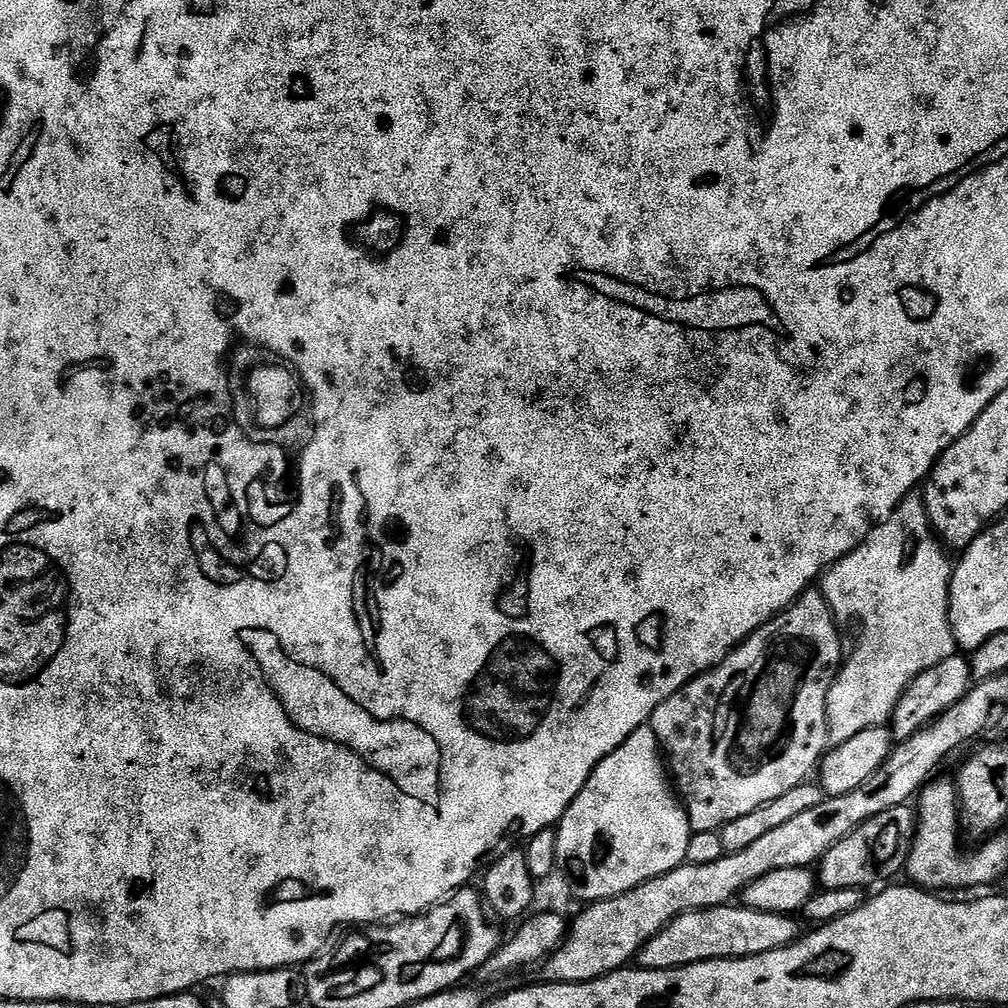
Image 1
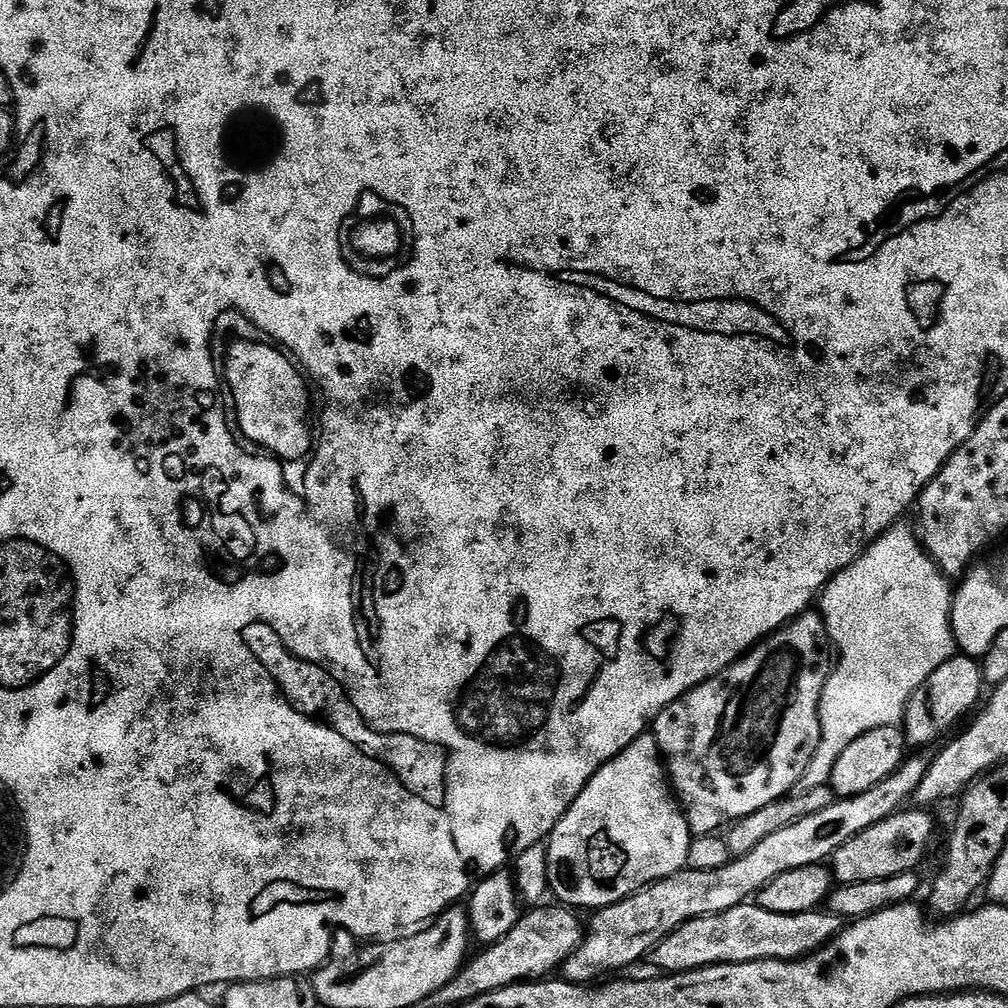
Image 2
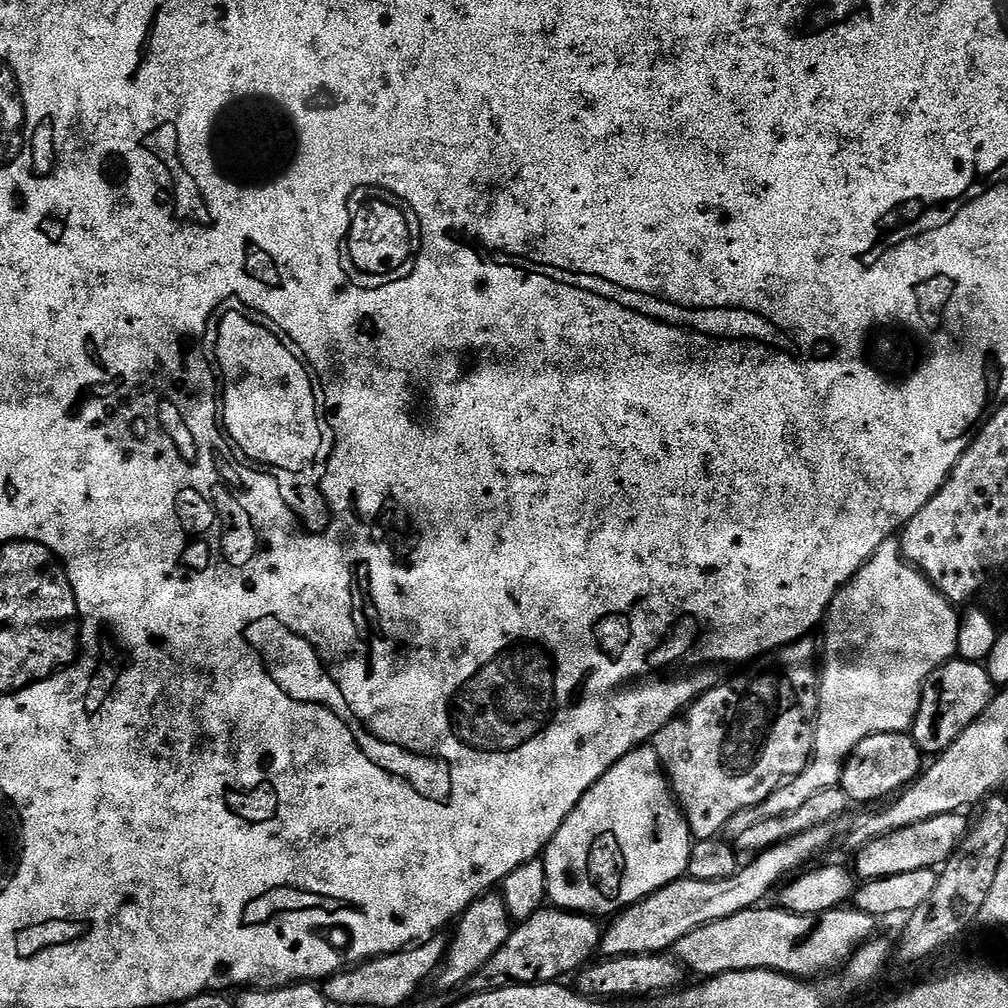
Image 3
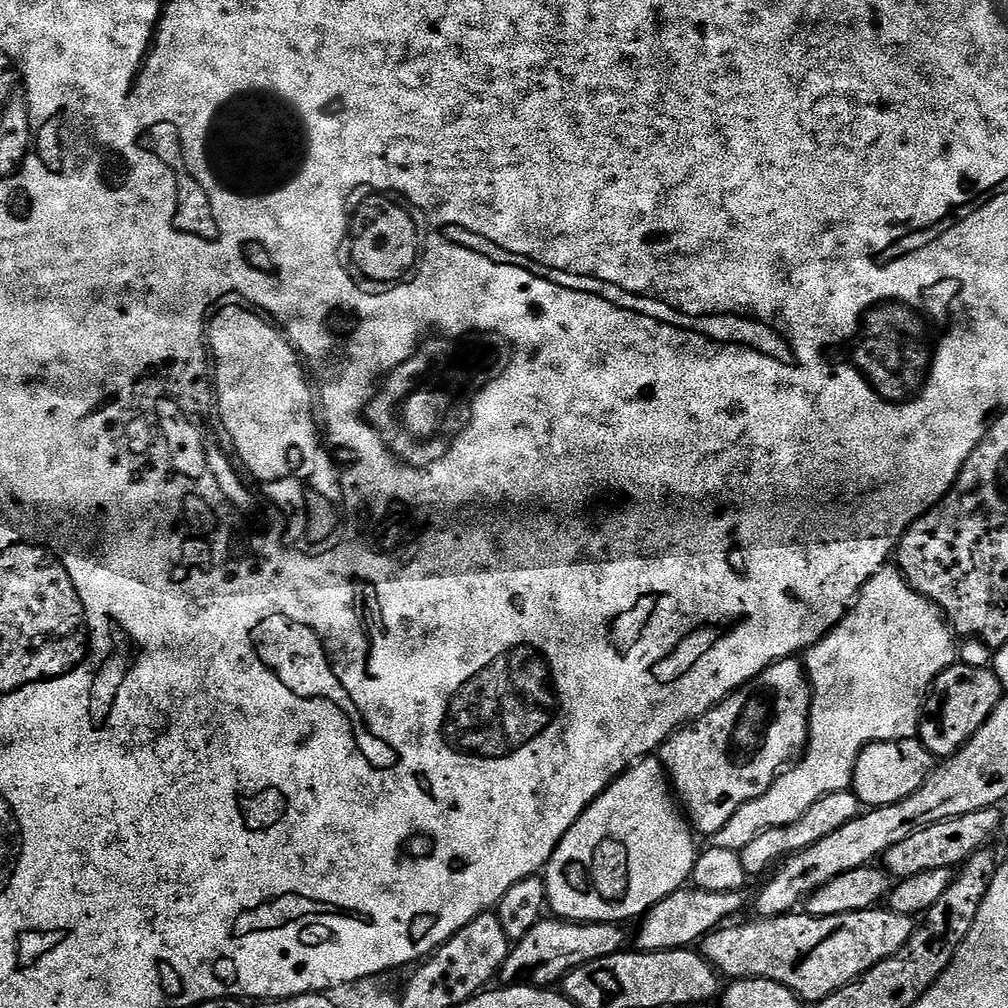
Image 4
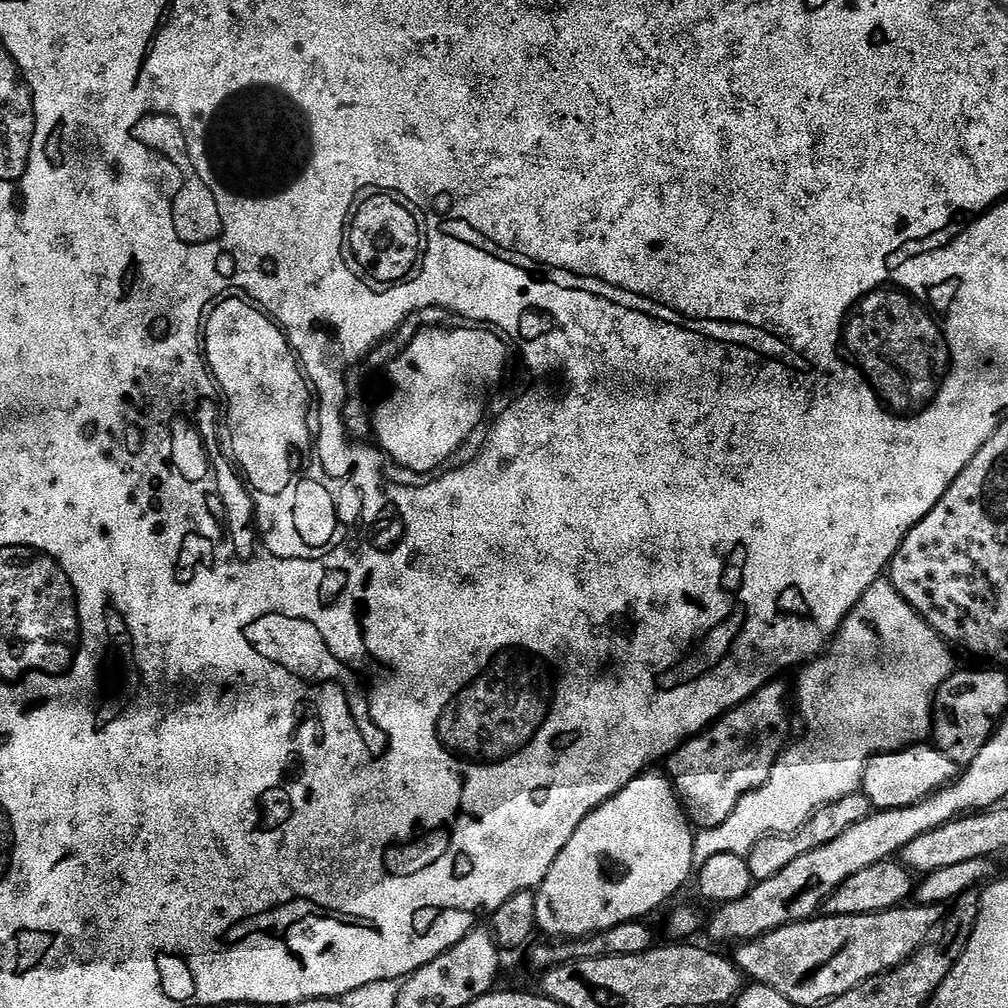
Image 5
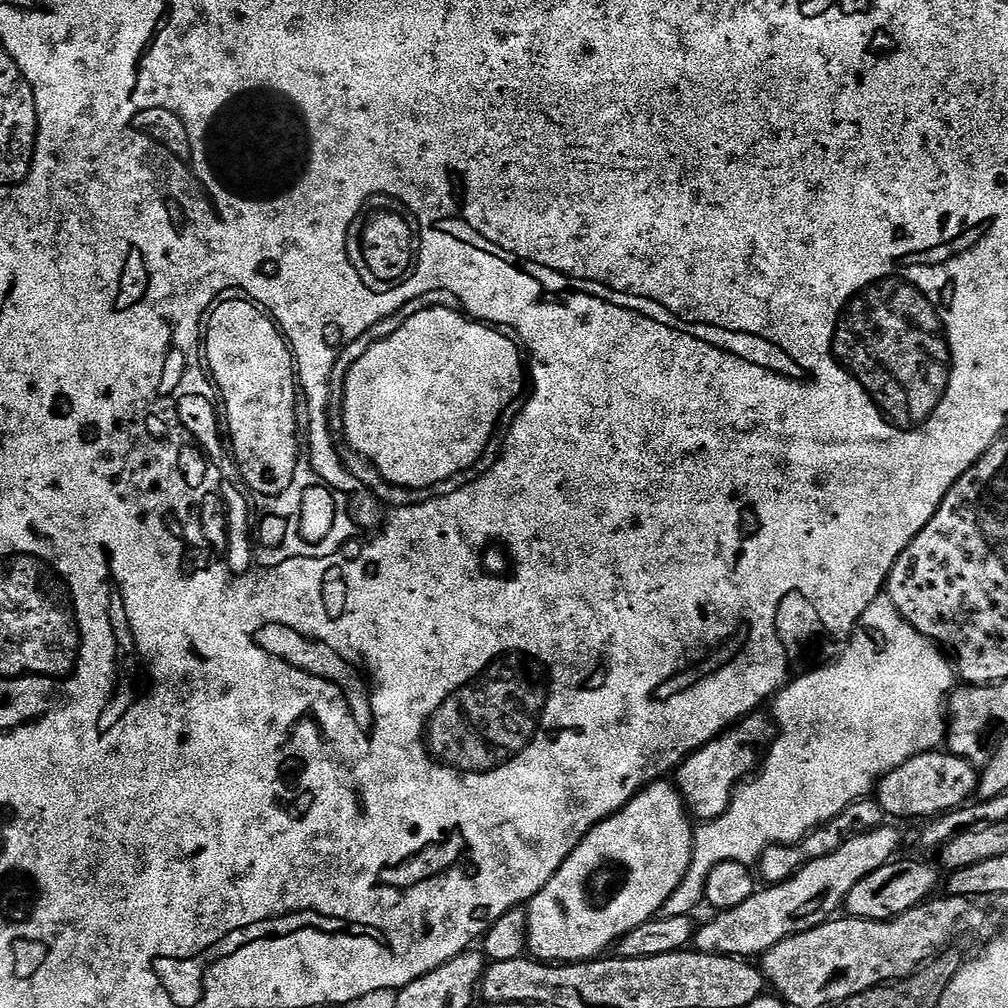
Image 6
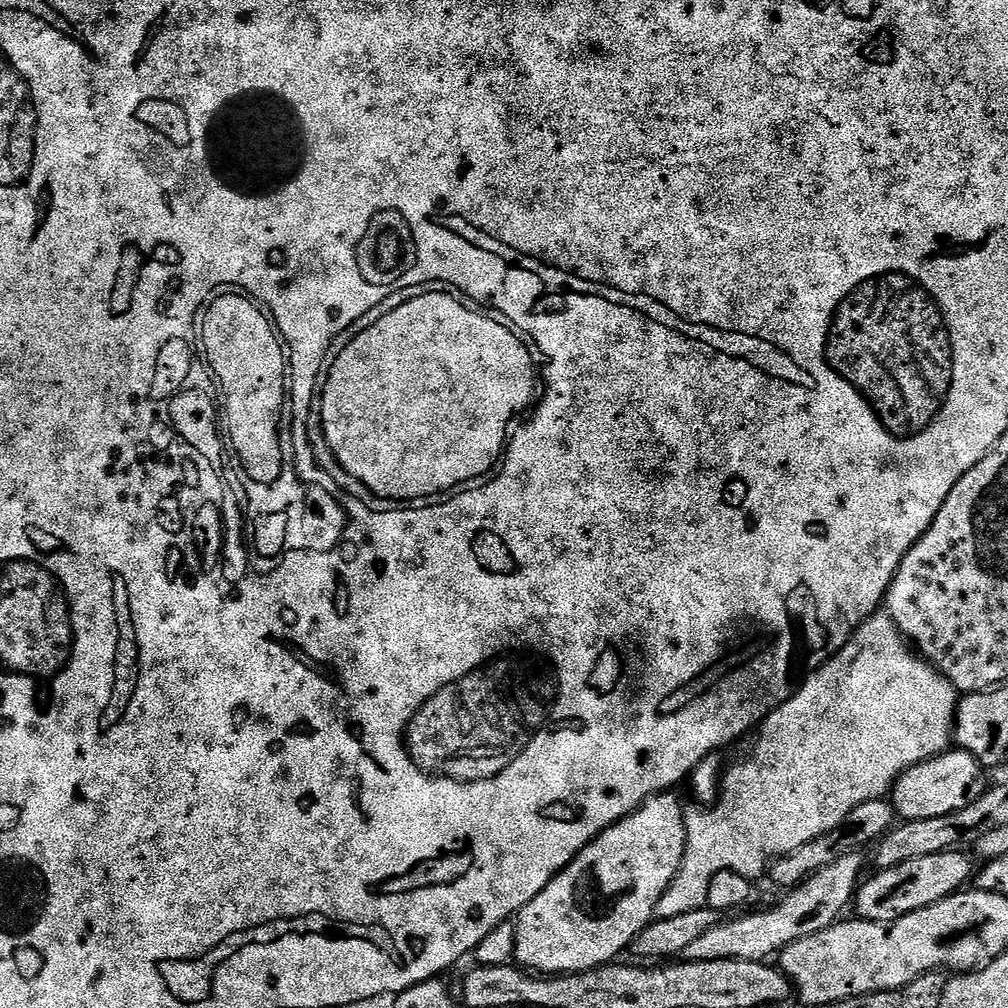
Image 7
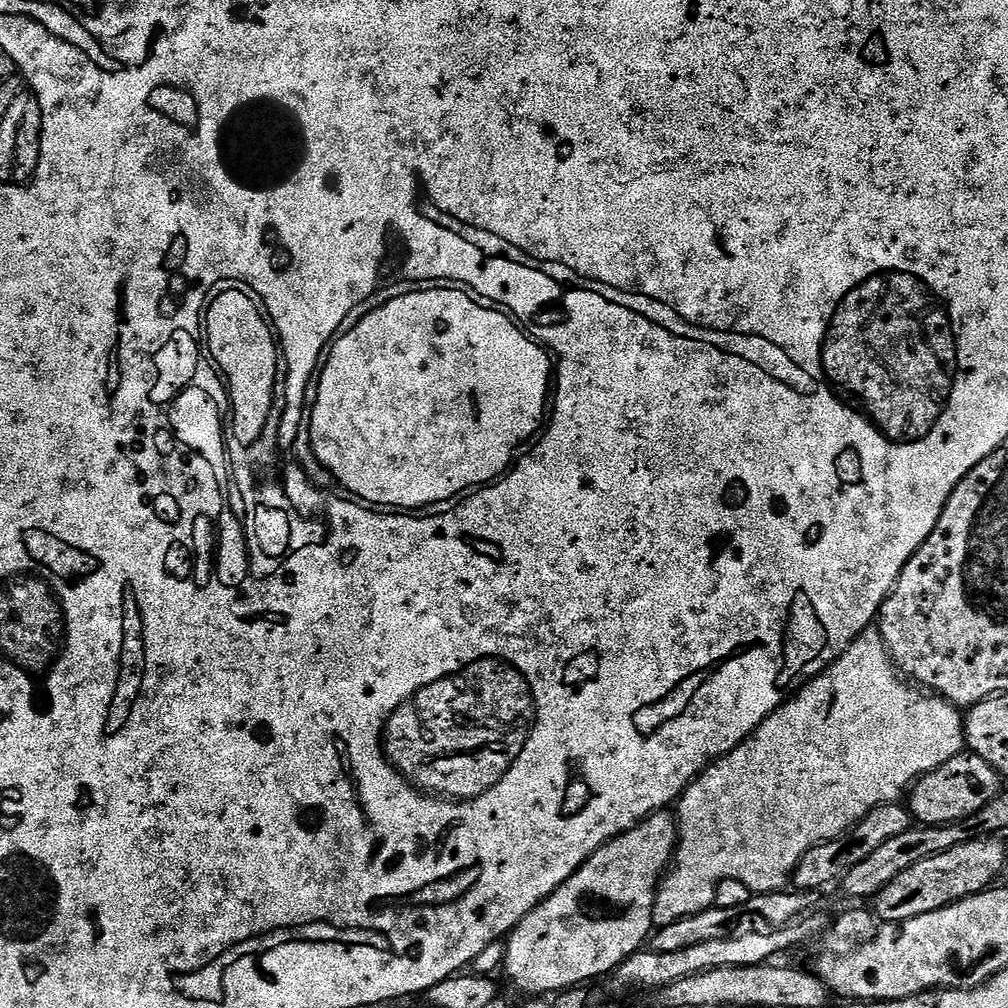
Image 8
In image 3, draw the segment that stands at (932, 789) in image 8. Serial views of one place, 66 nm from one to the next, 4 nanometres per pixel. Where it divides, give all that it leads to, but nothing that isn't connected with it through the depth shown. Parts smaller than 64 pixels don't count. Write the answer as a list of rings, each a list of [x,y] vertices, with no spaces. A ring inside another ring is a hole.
[[[883,732],[862,738],[844,763],[838,787],[846,790],[849,801],[870,804],[874,800],[887,801],[908,787],[922,771],[922,753],[908,732]]]

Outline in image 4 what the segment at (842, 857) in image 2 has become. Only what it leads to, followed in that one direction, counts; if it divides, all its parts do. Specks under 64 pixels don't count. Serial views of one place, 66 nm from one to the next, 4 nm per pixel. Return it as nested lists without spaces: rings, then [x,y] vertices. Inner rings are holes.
[[[999,807],[983,808],[970,814],[956,816],[953,820],[943,820],[920,828],[914,834],[910,834],[910,838],[902,838],[902,842],[898,842],[884,853],[883,867],[892,878],[907,878],[914,874],[922,874],[922,870],[955,869],[981,848],[987,848],[993,843],[991,840],[1000,828],[1000,811]]]

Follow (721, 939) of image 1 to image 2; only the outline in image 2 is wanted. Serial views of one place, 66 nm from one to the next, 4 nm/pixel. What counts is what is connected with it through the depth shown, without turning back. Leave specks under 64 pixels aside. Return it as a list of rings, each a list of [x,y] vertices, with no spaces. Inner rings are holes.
[[[759,903],[739,904],[722,914],[694,918],[674,934],[662,938],[650,953],[650,961],[660,974],[689,972],[715,964],[741,964],[759,960],[800,960],[817,952],[842,931],[841,917],[827,910],[802,914],[774,914]]]

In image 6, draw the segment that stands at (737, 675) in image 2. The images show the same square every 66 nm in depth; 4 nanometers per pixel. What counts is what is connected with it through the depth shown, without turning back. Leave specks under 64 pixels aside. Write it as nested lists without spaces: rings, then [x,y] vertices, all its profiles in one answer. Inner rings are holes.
[[[753,714],[737,720],[720,736],[715,736],[706,746],[690,754],[674,773],[675,783],[691,815],[697,821],[716,820],[732,801],[732,793],[743,781],[757,771],[762,753],[774,739],[774,724],[767,715]]]

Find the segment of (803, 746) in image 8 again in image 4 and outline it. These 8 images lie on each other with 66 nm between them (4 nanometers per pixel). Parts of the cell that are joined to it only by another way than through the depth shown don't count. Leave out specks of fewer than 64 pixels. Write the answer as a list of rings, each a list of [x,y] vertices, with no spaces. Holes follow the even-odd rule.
[[[895,567],[875,572],[839,624],[806,653],[812,686],[808,747],[754,802],[746,802],[710,838],[714,847],[739,853],[758,834],[774,826],[798,822],[818,798],[851,789],[858,754],[874,742],[911,740],[920,731],[920,717],[932,683],[958,660],[958,640],[943,612],[911,588]]]

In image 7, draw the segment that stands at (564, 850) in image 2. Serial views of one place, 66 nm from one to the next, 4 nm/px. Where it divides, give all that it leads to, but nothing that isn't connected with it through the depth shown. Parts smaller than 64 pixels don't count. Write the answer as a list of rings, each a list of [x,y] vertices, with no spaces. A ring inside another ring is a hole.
[[[671,791],[660,793],[658,796],[651,796],[645,804],[635,808],[626,818],[619,820],[614,826],[610,826],[602,834],[598,834],[583,848],[579,854],[562,869],[553,880],[548,883],[540,893],[536,895],[528,905],[515,917],[516,925],[516,959],[515,963],[525,970],[531,970],[536,974],[546,976],[569,976],[575,972],[592,972],[595,968],[603,968],[605,964],[611,964],[624,951],[631,949],[636,943],[638,934],[651,923],[656,914],[656,907],[666,894],[670,882],[678,874],[678,870],[684,861],[684,851],[686,850],[686,826],[684,825],[685,805],[680,805],[680,800]]]

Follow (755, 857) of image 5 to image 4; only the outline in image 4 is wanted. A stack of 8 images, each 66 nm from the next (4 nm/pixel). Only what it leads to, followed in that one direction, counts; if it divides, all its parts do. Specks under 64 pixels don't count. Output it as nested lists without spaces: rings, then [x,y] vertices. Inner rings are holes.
[[[851,790],[826,794],[826,798],[818,798],[818,802],[814,802],[814,806],[810,806],[810,810],[806,810],[806,814],[802,814],[802,818],[798,818],[798,822],[790,822],[786,826],[774,826],[762,834],[758,834],[758,838],[752,839],[745,848],[740,849],[739,856],[742,866],[745,867],[746,876],[754,878],[754,876],[762,875],[764,871],[767,873],[769,870],[775,869],[795,852],[801,852],[814,846],[814,842],[822,842],[822,838],[834,834],[834,830],[842,830],[842,826],[846,826],[846,822],[854,822],[854,818],[858,818],[861,811],[860,800]]]

